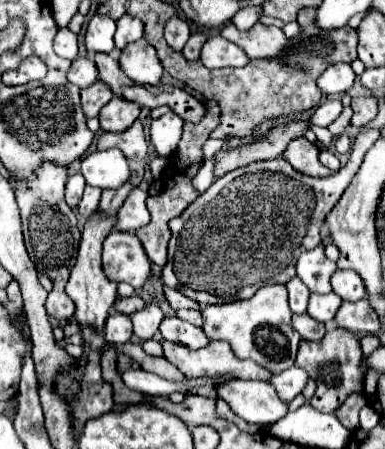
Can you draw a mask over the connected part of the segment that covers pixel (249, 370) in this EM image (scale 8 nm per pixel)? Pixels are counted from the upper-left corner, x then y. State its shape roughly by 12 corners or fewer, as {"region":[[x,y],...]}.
{"region":[[161,341],[185,377],[269,379],[271,371],[237,359],[227,341],[191,351]]}

